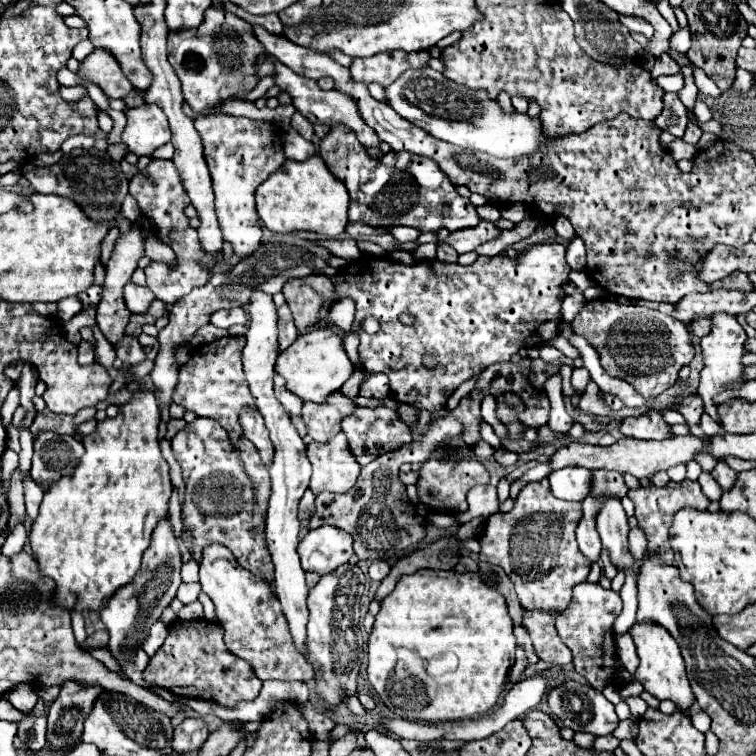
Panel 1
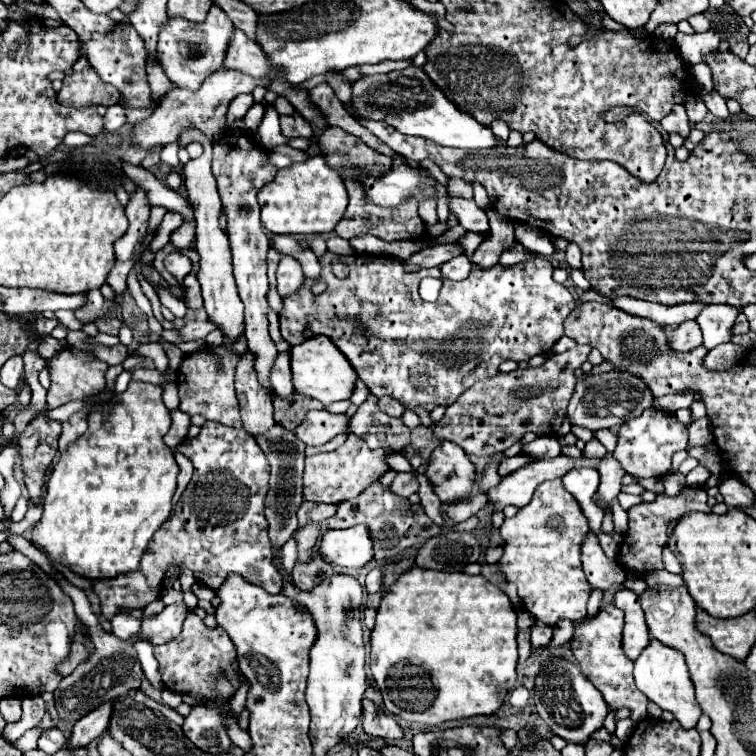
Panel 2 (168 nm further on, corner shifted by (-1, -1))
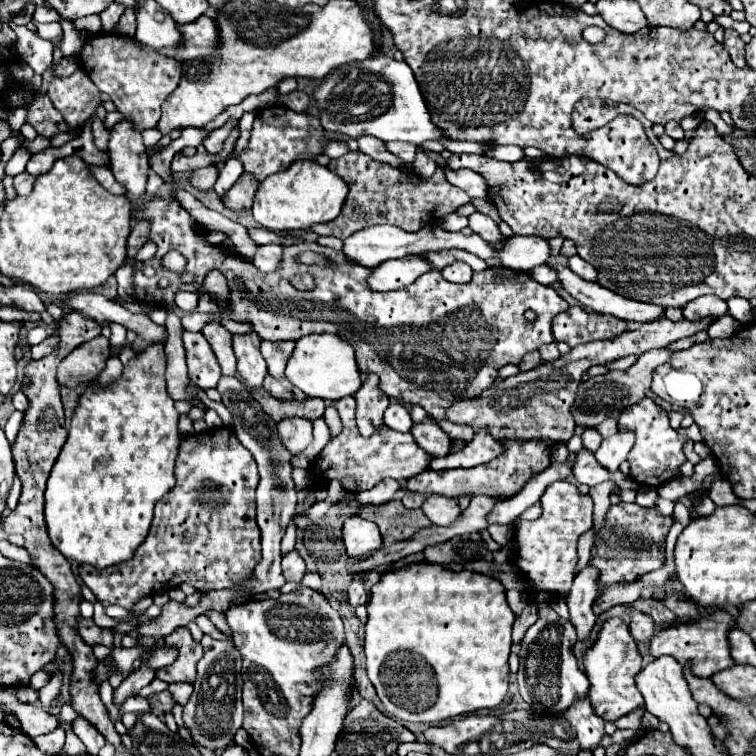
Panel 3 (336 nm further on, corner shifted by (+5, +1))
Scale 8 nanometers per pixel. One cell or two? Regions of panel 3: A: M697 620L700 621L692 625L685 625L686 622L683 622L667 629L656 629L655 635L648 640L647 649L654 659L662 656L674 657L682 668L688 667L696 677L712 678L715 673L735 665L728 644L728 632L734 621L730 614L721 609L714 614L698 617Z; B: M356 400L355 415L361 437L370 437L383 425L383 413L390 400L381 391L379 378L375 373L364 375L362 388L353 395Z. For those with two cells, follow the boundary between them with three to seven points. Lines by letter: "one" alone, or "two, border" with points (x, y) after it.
A: one
B: one

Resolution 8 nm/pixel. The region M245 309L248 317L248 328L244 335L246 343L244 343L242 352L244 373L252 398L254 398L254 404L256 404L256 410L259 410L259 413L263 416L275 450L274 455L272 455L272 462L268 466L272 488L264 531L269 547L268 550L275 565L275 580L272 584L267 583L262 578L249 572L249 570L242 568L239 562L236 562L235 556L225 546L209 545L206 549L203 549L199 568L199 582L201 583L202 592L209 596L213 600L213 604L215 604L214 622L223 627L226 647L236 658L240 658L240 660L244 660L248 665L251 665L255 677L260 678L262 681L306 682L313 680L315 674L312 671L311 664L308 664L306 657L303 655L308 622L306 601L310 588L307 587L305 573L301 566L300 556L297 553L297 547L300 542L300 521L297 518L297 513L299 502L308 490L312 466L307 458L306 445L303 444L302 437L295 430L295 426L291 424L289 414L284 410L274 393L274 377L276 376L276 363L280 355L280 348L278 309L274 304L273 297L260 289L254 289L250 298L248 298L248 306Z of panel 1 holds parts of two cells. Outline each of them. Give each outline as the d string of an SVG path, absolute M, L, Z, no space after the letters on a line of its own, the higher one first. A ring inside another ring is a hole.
M260 289L252 290L250 298L248 298L248 306L245 308L248 317L248 328L245 332L244 337L246 343L242 352L242 363L244 366L244 373L247 379L247 383L254 398L254 404L256 404L256 410L263 416L265 425L270 433L272 445L274 446L275 453L272 455L272 462L268 466L268 473L270 474L271 482L271 497L268 502L268 511L265 527L265 536L267 539L267 545L269 547L269 553L271 553L271 559L273 560L274 566L274 588L277 593L277 597L281 603L282 612L287 619L291 634L295 641L296 648L299 653L304 653L304 641L306 639L306 627L308 622L308 609L306 601L308 598L308 592L310 590L307 587L305 573L301 566L300 556L297 553L297 547L300 542L299 540L299 526L300 521L298 517L298 506L304 493L308 490L309 481L312 474L311 462L309 462L306 454L306 445L303 444L302 437L300 437L295 426L291 424L291 419L286 410L277 400L274 393L274 377L276 376L276 363L278 362L278 356L280 355L279 338L278 338L278 314L277 308L274 304L272 295L265 293Z
M209 545L203 549L199 582L202 592L215 604L214 622L223 627L226 647L236 658L251 665L255 677L262 681L313 680L312 666L296 648L281 603L270 583L242 568L222 545Z

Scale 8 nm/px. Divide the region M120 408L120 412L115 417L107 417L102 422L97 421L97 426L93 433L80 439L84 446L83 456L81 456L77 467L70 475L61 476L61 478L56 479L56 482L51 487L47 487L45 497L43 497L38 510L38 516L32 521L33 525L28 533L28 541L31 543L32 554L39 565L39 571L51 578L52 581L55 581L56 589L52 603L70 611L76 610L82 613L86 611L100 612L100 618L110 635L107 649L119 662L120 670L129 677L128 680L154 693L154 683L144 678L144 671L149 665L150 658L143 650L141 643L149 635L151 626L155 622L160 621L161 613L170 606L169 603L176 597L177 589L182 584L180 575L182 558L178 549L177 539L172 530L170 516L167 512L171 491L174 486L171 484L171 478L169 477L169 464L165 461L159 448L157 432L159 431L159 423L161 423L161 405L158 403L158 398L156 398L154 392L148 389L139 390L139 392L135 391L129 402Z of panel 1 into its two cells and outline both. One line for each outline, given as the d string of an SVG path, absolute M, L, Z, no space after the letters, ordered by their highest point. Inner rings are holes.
M148 389L135 391L129 402L120 408L115 417L97 421L93 433L80 439L84 453L77 467L70 475L61 476L47 487L38 516L32 521L28 533L39 571L55 581L52 603L70 611L99 612L119 587L131 582L139 572L155 527L168 515L174 486L169 477L169 464L163 457L157 438L161 423L158 398Z
M166 515L155 527L138 574L126 586L119 587L99 611L105 629L110 635L107 649L119 662L120 670L129 677L128 680L151 693L154 693L154 683L144 678L144 671L149 665L150 658L143 650L141 643L149 635L151 626L160 621L161 613L170 606L169 603L176 597L177 589L182 584L181 566L182 558L178 542L172 530L170 516Z

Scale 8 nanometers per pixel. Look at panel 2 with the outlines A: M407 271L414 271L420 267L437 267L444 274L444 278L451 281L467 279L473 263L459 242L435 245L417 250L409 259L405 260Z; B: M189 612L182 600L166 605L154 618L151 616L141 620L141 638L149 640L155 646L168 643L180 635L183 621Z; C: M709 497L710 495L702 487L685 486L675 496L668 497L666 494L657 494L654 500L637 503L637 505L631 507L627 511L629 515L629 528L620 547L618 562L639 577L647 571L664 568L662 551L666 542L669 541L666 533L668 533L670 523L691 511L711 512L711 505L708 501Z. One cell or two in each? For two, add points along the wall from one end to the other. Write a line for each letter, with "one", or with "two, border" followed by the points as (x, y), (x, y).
A: two, border (465, 254), (454, 256), (438, 265)
B: one
C: one

